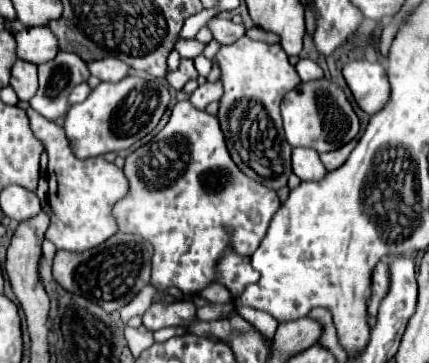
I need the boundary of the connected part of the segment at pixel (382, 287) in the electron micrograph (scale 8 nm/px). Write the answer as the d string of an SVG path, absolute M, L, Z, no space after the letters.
M380 261L374 269L374 275L372 275L372 297L368 301L368 313L372 317L376 317L378 313L378 305L382 301L382 297L386 297L388 293L388 287L390 287L390 275L388 275L388 263L386 261Z

